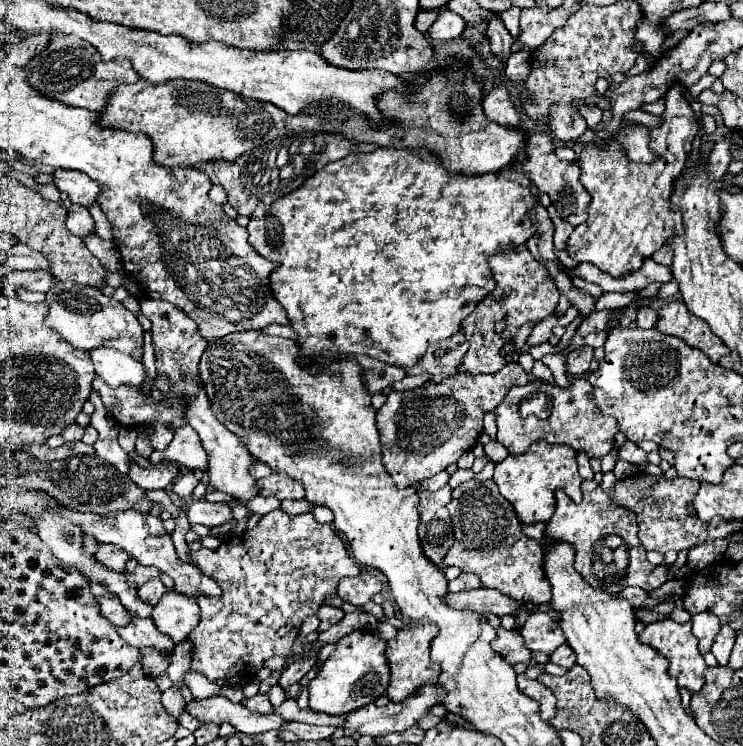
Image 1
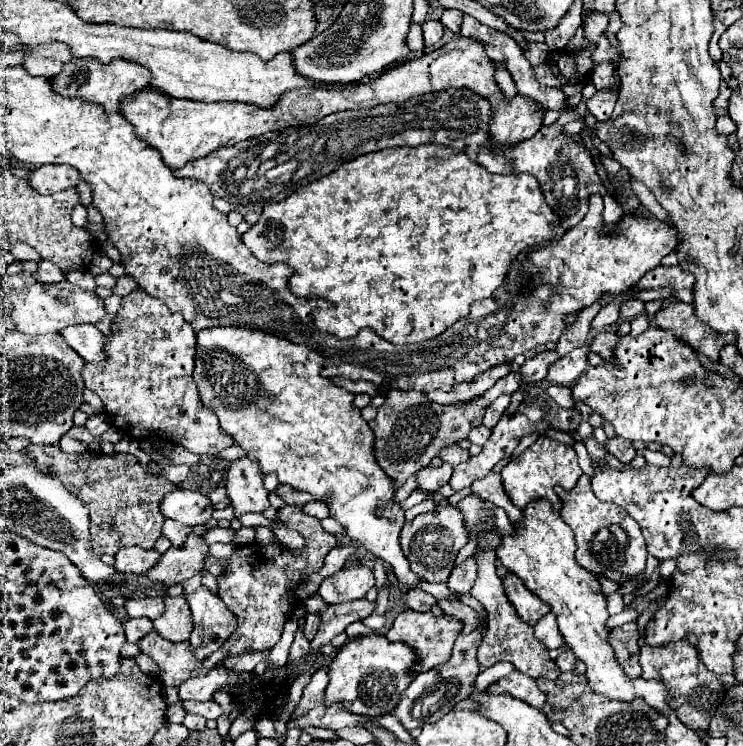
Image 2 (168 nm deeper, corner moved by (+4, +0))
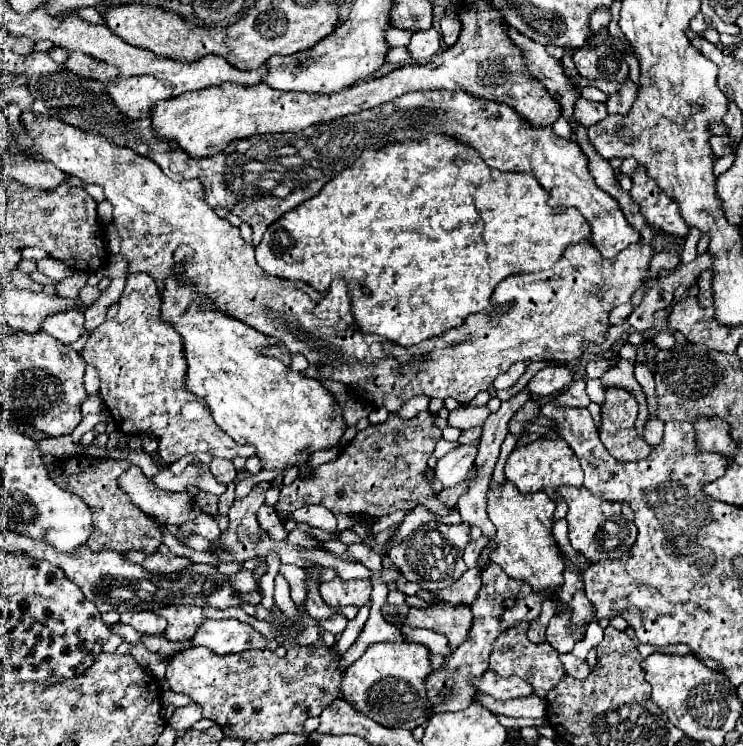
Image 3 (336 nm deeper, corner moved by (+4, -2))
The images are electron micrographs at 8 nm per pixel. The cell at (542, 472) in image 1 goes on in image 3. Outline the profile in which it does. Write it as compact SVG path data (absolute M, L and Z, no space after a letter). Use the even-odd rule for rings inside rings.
M538 439L528 445L516 447L506 461L506 479L512 481L522 493L546 491L556 501L554 521L566 517L566 501L556 495L560 485L582 485L582 469L578 457L572 453L564 439Z

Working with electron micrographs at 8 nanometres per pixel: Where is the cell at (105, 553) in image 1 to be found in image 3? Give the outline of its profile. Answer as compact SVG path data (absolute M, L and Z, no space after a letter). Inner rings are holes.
M154 553L154 555L150 555L150 557L142 563L142 567L146 567L146 569L152 571L152 573L162 573L162 575L166 575L166 573L182 571L182 569L186 569L190 563L192 563L190 559L180 557L180 555L174 555L174 553L168 553L168 555Z

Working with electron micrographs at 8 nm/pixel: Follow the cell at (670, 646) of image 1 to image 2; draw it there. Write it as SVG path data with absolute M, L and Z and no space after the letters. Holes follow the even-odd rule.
M686 639L660 647L650 647L644 643L640 647L640 667L644 679L658 679L668 687L668 705L684 725L690 729L708 729L716 707L722 703L724 685L718 681L716 673L708 671L700 663L696 647L692 647Z

